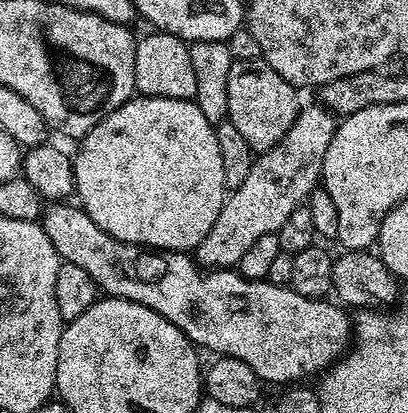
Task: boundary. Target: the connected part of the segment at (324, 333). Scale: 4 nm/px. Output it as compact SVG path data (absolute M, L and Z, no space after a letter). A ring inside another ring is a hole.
M74 202L51 203L43 211L40 223L63 261L81 266L107 297L131 300L140 306L148 306L148 310L156 310L156 314L168 318L168 322L176 325L199 349L207 348L218 356L231 356L240 358L240 362L248 362L248 366L256 370L259 380L267 385L290 386L305 381L302 380L305 376L317 377L351 347L351 317L346 317L337 303L329 304L329 299L309 300L296 294L289 286L272 284L267 279L245 280L237 270L229 268L207 271L186 252L151 250L141 244L117 240L112 238L112 234L100 230L100 226L96 226L96 222L92 222L85 210Z

